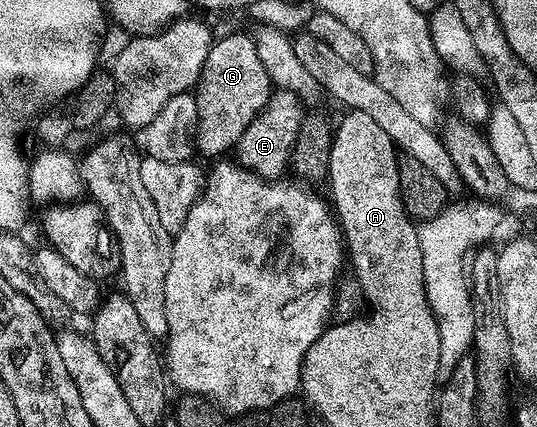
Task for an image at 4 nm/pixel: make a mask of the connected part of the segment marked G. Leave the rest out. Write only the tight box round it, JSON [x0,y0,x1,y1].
[194,33,273,159]

